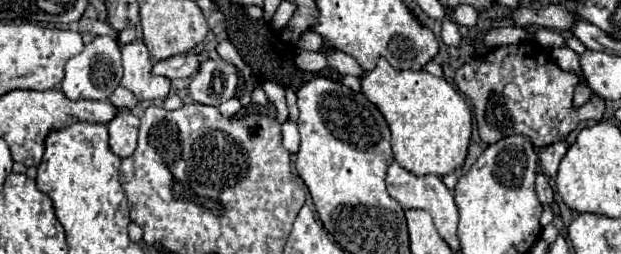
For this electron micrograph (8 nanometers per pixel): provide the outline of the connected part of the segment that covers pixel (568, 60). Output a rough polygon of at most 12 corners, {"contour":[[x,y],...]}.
{"contour":[[553,47],[551,57],[565,71],[581,75],[579,55],[569,47]]}

